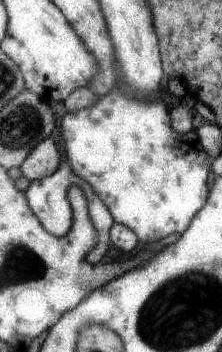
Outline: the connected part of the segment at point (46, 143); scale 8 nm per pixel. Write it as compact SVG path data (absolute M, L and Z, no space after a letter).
M50 135L24 159L19 167L20 173L22 173L22 177L30 181L42 179L54 174L63 159L64 156L56 147L56 141Z

